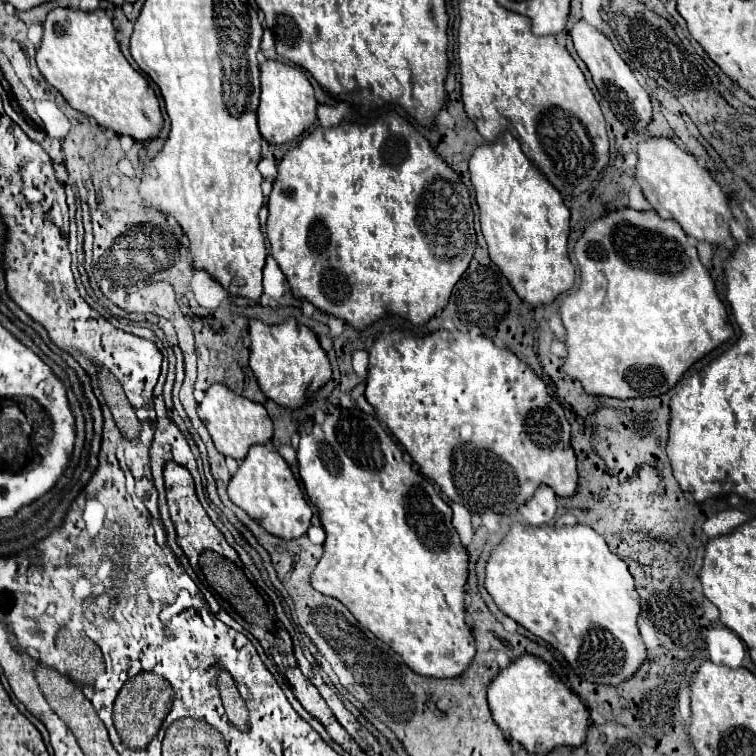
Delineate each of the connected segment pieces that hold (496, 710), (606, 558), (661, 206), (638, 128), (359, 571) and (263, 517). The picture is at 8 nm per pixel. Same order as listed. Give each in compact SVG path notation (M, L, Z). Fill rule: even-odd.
M521 654L487 684L487 700L497 726L529 752L545 754L553 746L579 746L585 740L589 714L583 702L557 682L549 664L533 654Z
M519 522L511 524L509 532L491 550L487 560L485 590L491 594L499 610L553 644L567 658L573 670L589 682L617 686L619 682L627 680L645 660L645 646L637 630L641 604L633 586L633 576L629 574L627 564L609 552L605 538L587 524L539 528Z
M649 138L639 144L637 156L639 162L635 166L635 180L651 208L661 218L679 222L687 236L705 240L709 244L721 244L731 236L729 220L733 214L727 204L729 200L721 192L719 184L711 178L707 168L703 168L693 154L681 150L669 138Z
M579 20L573 24L571 30L571 38L575 44L575 50L579 54L579 58L585 62L585 66L589 68L593 82L599 90L599 94L609 102L611 112L633 132L643 132L645 126L651 120L651 102L649 102L649 94L647 90L635 80L635 76L631 74L629 66L623 62L623 58L617 54L617 50L613 48L611 40L599 32L597 28L593 28L591 24L587 24L585 20Z
M337 406L325 416L323 424L311 422L311 432L301 422L299 436L299 476L327 532L325 552L311 574L311 586L341 600L363 626L391 644L413 672L435 678L461 676L475 656L475 640L465 622L463 606L467 550L451 524L451 508L435 492L433 484L425 482L403 460L401 450L383 426L359 408L345 412Z
M253 444L249 448L249 454L239 464L239 470L235 476L231 476L229 498L267 532L285 540L303 536L311 524L311 506L305 502L289 464L279 456L277 450L269 450L265 444Z

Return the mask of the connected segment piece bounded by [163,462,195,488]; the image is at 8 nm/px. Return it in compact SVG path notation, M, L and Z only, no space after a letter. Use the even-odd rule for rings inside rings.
M167 462L167 464L165 464L163 478L187 478L187 488L195 488L195 484L193 484L193 478L191 478L189 470L187 470L187 468L183 468L183 466L179 466L177 462Z

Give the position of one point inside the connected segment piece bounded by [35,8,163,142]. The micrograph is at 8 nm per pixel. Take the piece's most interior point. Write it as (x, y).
(79, 55)

